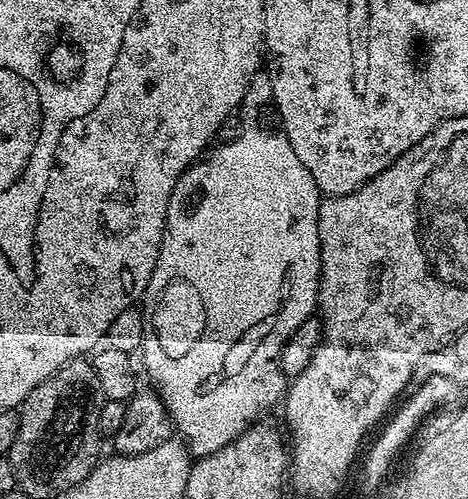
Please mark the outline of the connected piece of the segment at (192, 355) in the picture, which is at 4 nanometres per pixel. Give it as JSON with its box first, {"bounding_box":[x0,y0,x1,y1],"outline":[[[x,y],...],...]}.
{"bounding_box":[140,125,323,457],"outline":[[[253,125],[252,128],[246,131],[246,134],[242,135],[242,138],[238,140],[237,143],[230,143],[226,145],[225,143],[219,142],[217,146],[214,147],[216,153],[210,159],[210,162],[204,174],[201,176],[202,179],[202,200],[194,207],[194,212],[191,215],[185,215],[182,210],[185,209],[186,195],[182,192],[182,189],[175,189],[170,198],[170,208],[166,210],[166,232],[162,238],[161,245],[158,246],[158,260],[156,261],[156,269],[152,269],[152,277],[150,278],[150,283],[146,287],[146,294],[144,296],[144,302],[141,304],[140,310],[142,313],[142,320],[144,321],[144,337],[142,338],[142,346],[140,348],[140,363],[146,366],[146,375],[151,379],[152,382],[158,383],[156,385],[156,390],[158,396],[162,399],[162,403],[168,409],[170,414],[170,419],[174,423],[175,432],[180,436],[181,442],[185,443],[190,449],[191,456],[201,457],[204,455],[211,455],[216,453],[216,449],[224,449],[224,445],[228,445],[236,437],[243,435],[249,427],[254,426],[259,419],[263,418],[274,406],[281,404],[283,402],[286,388],[288,386],[288,378],[285,372],[282,371],[278,362],[282,355],[282,350],[286,346],[287,341],[292,337],[294,333],[306,321],[310,319],[311,316],[319,310],[318,306],[318,286],[322,280],[322,242],[320,241],[320,229],[318,228],[318,214],[320,213],[320,205],[323,201],[323,196],[320,194],[316,181],[314,180],[314,175],[308,173],[308,169],[304,169],[304,161],[300,161],[300,157],[296,157],[296,149],[292,149],[292,145],[287,141],[285,134],[281,130],[275,129],[275,131],[269,131],[266,127],[260,127],[260,125]]]}

